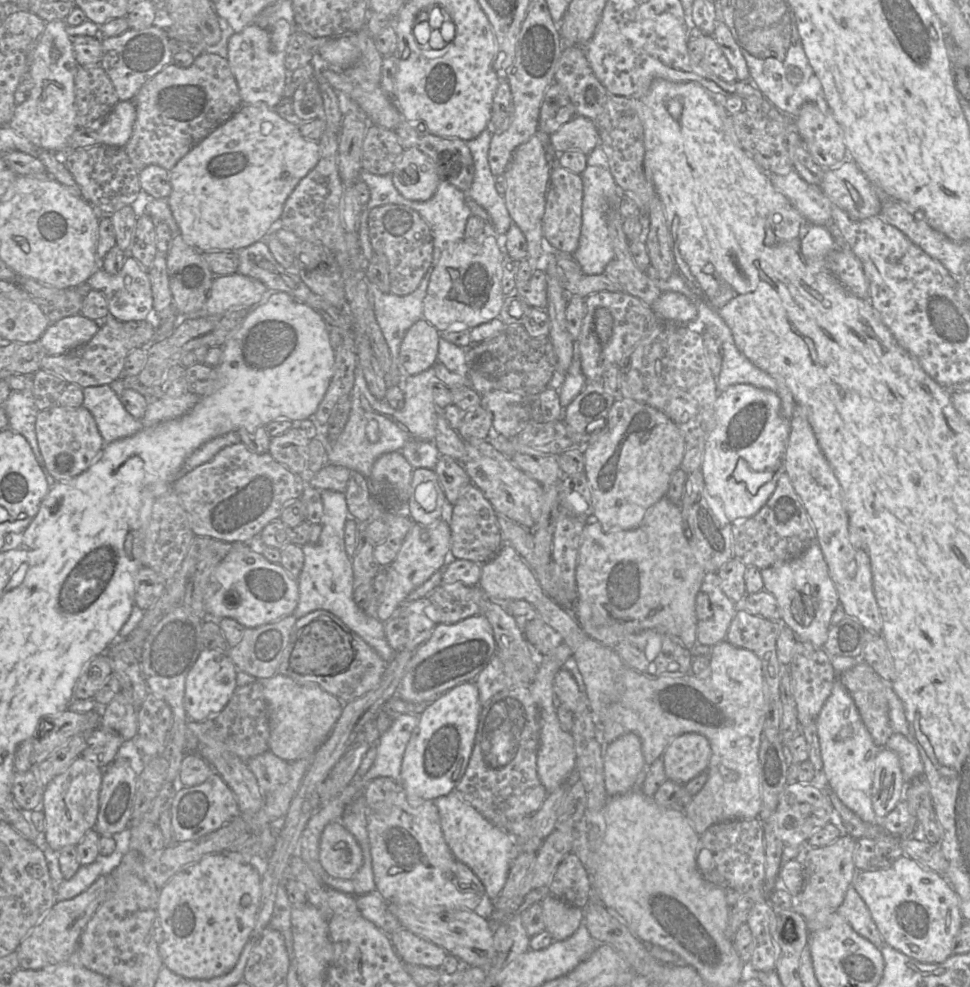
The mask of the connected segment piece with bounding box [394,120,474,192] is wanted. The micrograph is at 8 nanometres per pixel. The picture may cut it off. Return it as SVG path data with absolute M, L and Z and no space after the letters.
M402 120L394 130L404 149L417 148L428 155L435 163L441 181L446 181L463 192L467 192L474 178L474 163L466 142L458 137L440 137L426 130L422 122Z

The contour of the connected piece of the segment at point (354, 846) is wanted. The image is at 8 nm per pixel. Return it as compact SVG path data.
M333 821L321 834L319 859L329 876L350 879L360 869L363 855L355 837L340 821Z

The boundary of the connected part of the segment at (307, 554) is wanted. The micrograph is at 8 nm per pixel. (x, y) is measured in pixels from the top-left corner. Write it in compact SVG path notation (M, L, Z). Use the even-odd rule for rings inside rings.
M321 490L323 515L319 524L322 527L317 542L306 543L302 547L304 565L297 579L299 588L298 605L293 612L299 619L315 610L327 610L340 618L353 632L369 644L379 656L389 663L395 651L389 646L384 629L384 622L371 617L360 609L354 601L355 580L352 570L352 558L348 556L344 544L345 523L349 518L344 493L333 490Z

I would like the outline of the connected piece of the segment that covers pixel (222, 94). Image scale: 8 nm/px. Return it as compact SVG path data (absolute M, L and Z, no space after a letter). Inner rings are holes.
M209 52L196 56L188 68L167 65L140 88L133 101L136 119L125 151L139 172L149 165L170 171L243 105L228 60Z

